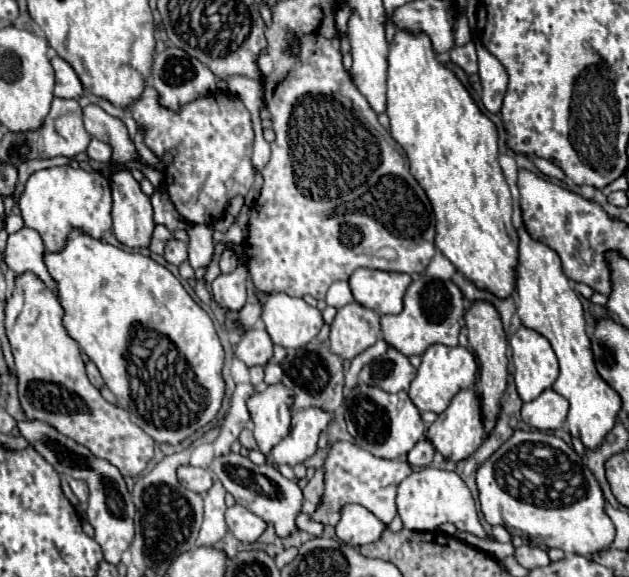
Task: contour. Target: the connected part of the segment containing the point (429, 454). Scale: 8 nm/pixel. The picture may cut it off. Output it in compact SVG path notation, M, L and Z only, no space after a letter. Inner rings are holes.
M422 438L414 446L414 450L410 450L410 454L408 454L408 462L412 466L418 466L418 468L428 466L432 462L432 458L434 458L434 448L432 448L432 444L426 438Z

